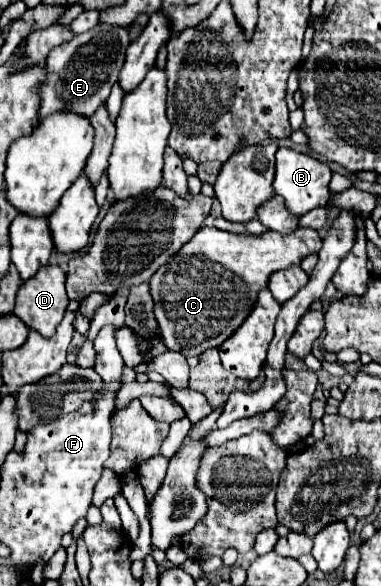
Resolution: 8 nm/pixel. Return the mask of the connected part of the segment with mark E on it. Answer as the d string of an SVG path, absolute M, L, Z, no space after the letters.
M98 24L92 30L78 34L70 42L54 48L46 58L46 80L38 88L38 122L54 112L74 112L90 118L108 100L110 90L118 80L128 44L128 30Z

